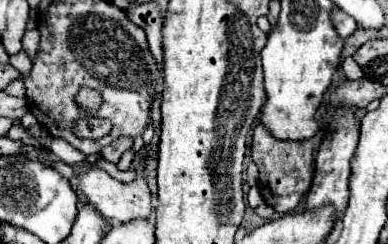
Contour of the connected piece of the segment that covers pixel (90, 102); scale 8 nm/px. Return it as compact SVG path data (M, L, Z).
M81 89L79 95L77 95L77 103L79 103L79 107L83 111L93 113L93 111L97 111L97 107L101 103L101 95L97 91L93 91L93 89Z

